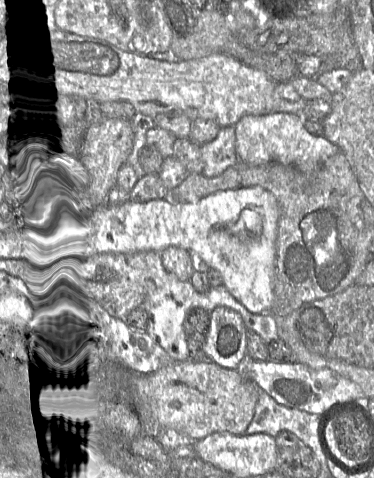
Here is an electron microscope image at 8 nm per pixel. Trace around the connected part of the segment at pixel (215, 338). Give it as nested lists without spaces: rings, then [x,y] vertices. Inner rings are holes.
[[[227,307],[212,309],[204,343],[207,358],[221,367],[237,369],[246,347],[247,328],[242,316]]]

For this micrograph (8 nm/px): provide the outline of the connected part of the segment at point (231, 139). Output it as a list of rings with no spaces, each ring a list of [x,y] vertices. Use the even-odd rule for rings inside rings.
[[[221,128],[218,135],[201,148],[201,175],[213,178],[240,162],[235,149],[235,128]]]

